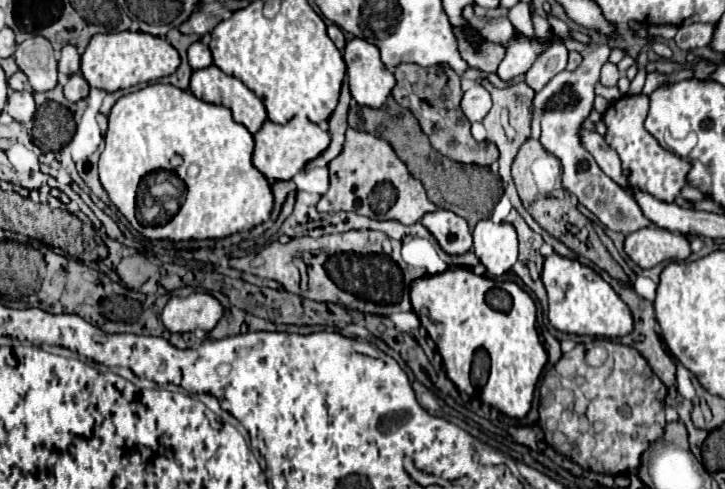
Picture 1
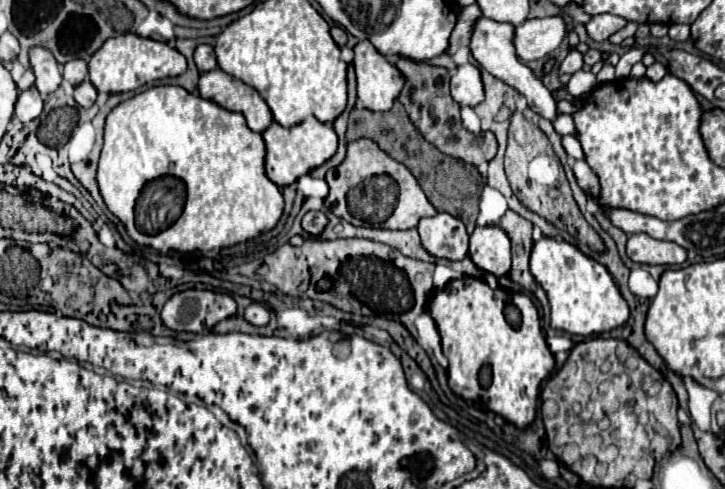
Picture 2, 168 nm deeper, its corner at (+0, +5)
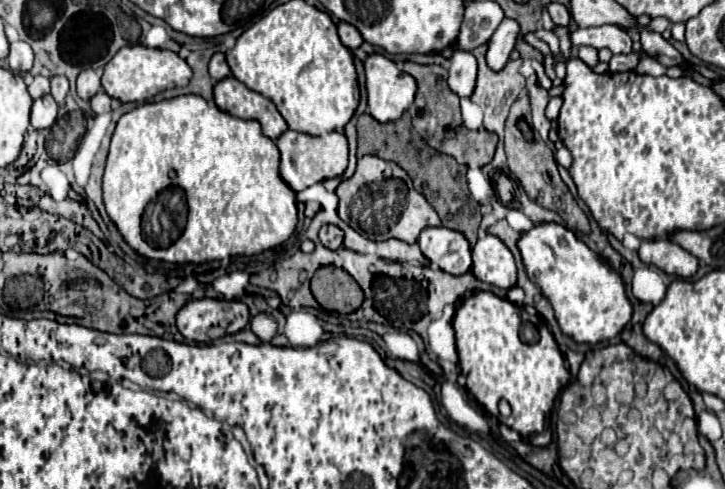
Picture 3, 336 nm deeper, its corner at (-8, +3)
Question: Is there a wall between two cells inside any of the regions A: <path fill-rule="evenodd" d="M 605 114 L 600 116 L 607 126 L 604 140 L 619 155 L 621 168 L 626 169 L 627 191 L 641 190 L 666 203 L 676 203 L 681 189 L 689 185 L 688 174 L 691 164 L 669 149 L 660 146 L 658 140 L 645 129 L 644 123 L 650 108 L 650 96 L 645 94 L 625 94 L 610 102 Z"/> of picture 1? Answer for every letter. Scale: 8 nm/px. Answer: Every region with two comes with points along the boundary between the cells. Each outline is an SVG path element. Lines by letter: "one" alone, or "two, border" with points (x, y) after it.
A: one

